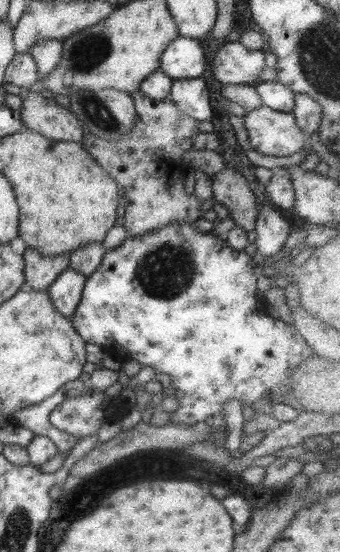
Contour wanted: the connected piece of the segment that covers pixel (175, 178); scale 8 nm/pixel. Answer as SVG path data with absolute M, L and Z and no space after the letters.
M141 90L134 91L130 94L136 107L136 120L133 129L125 133L123 137L117 139L115 143L109 143L105 139L95 137L93 133L83 135L81 145L97 163L101 164L107 171L107 174L119 184L121 193L125 193L125 203L122 204L125 223L123 226L130 237L147 235L161 229L163 225L169 223L194 223L201 216L201 199L193 193L189 195L183 188L183 178L188 177L190 165L183 164L182 155L188 150L193 149L192 139L199 133L199 121L185 115L170 98L163 101L155 101L147 97Z

